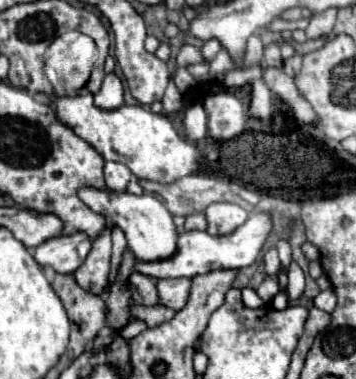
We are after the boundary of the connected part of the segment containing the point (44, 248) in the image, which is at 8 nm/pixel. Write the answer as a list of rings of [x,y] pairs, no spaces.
[[[85,233],[59,235],[33,251],[33,257],[39,265],[51,267],[55,273],[73,273],[93,249],[93,241]]]

